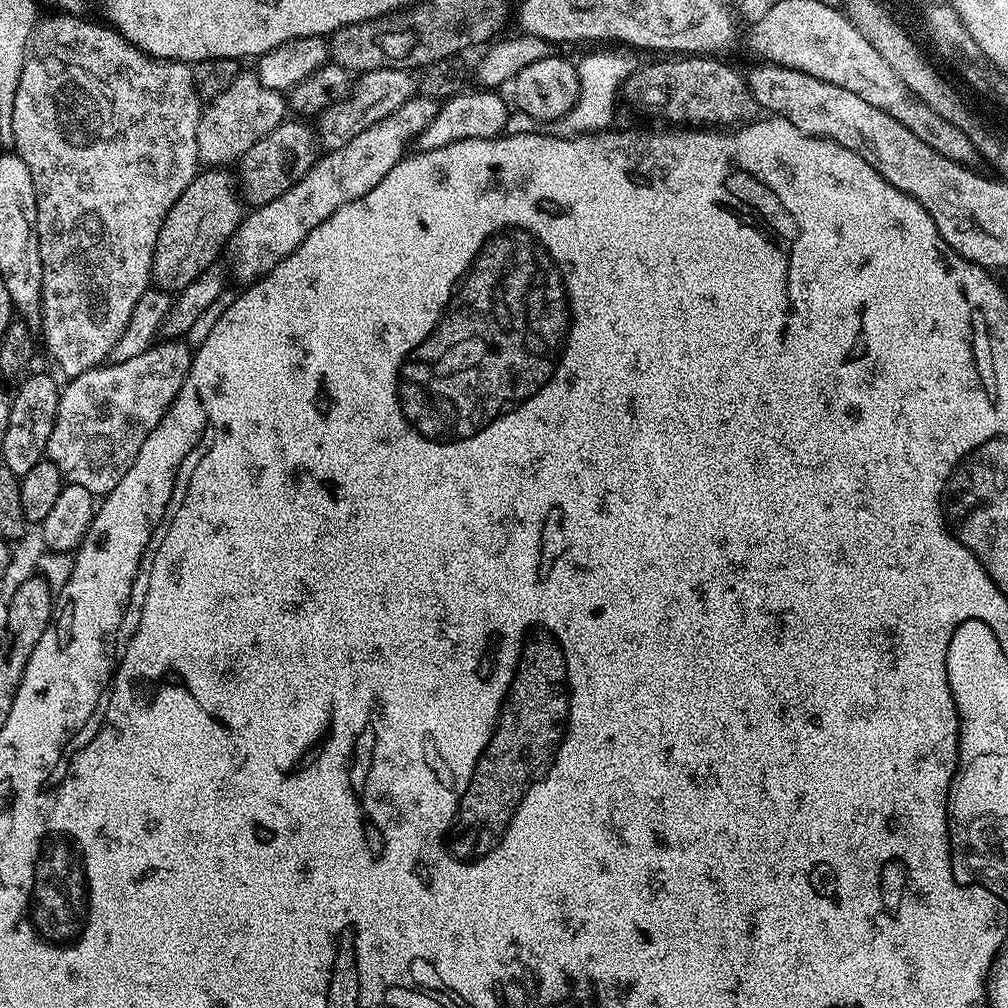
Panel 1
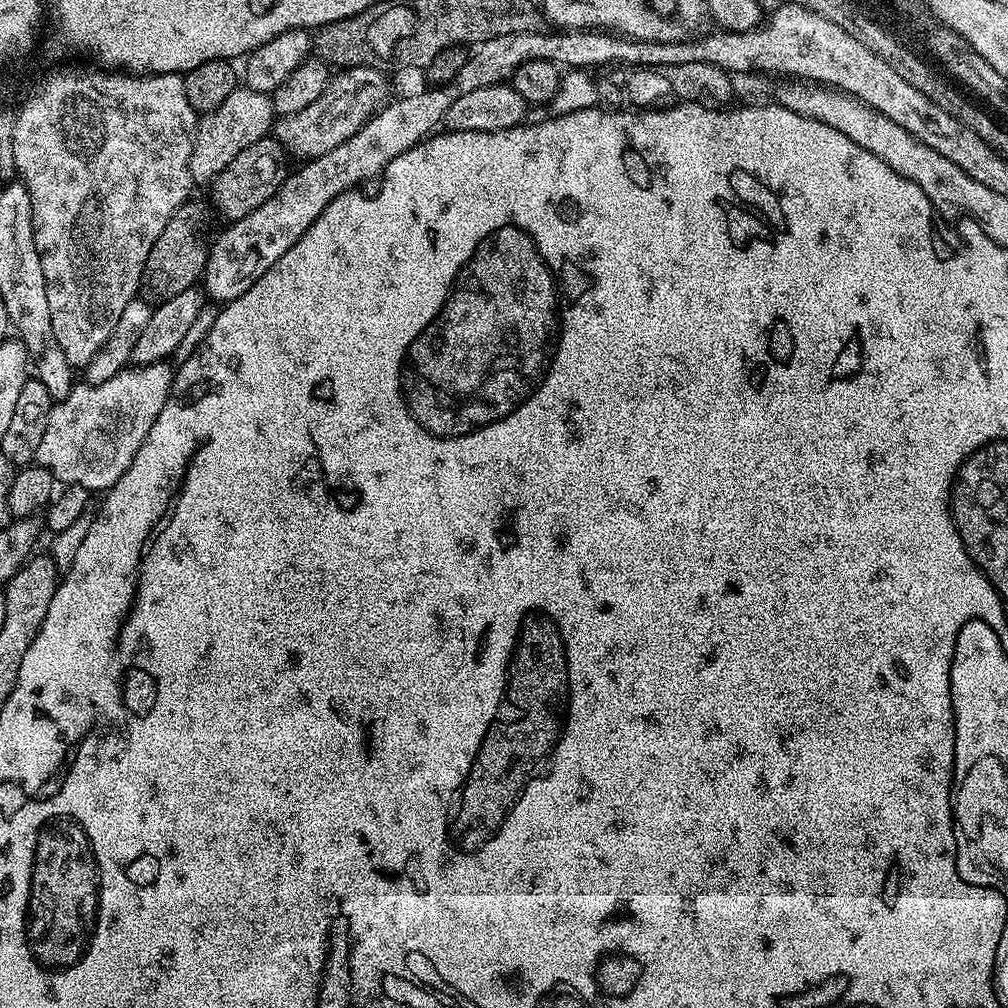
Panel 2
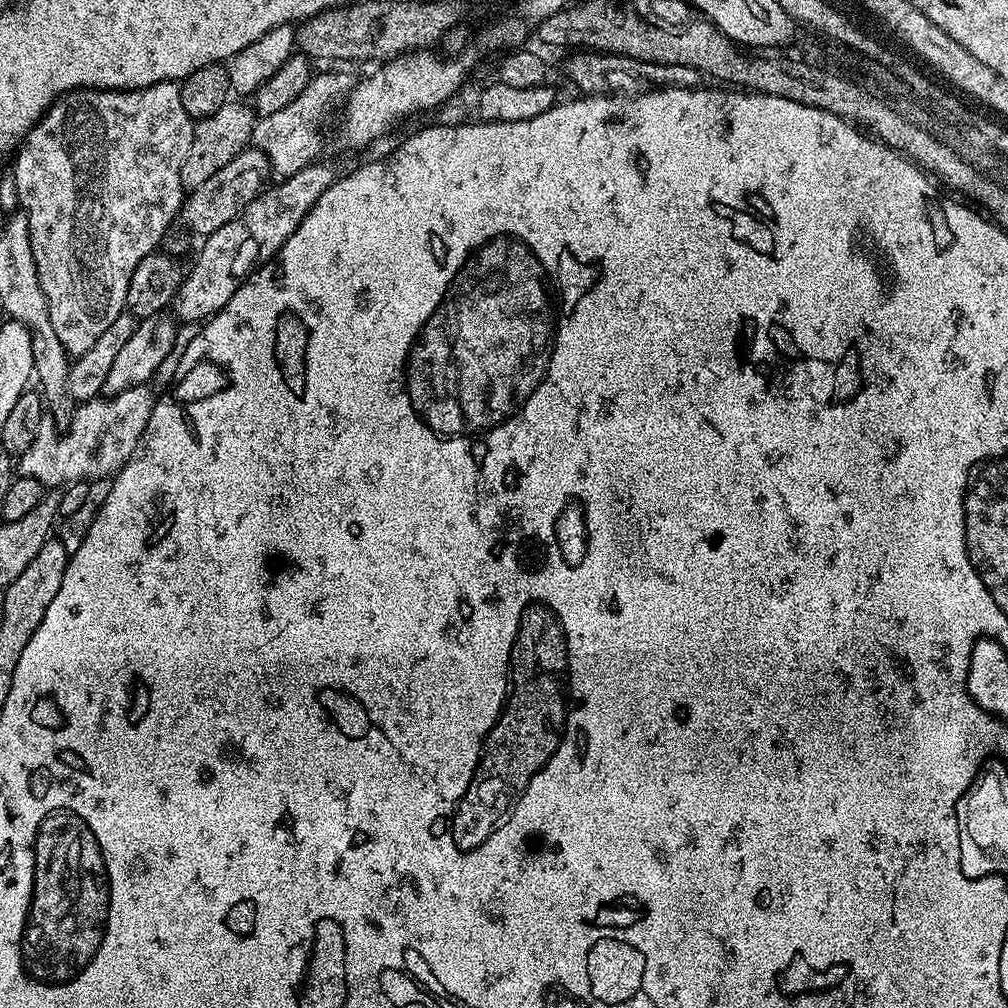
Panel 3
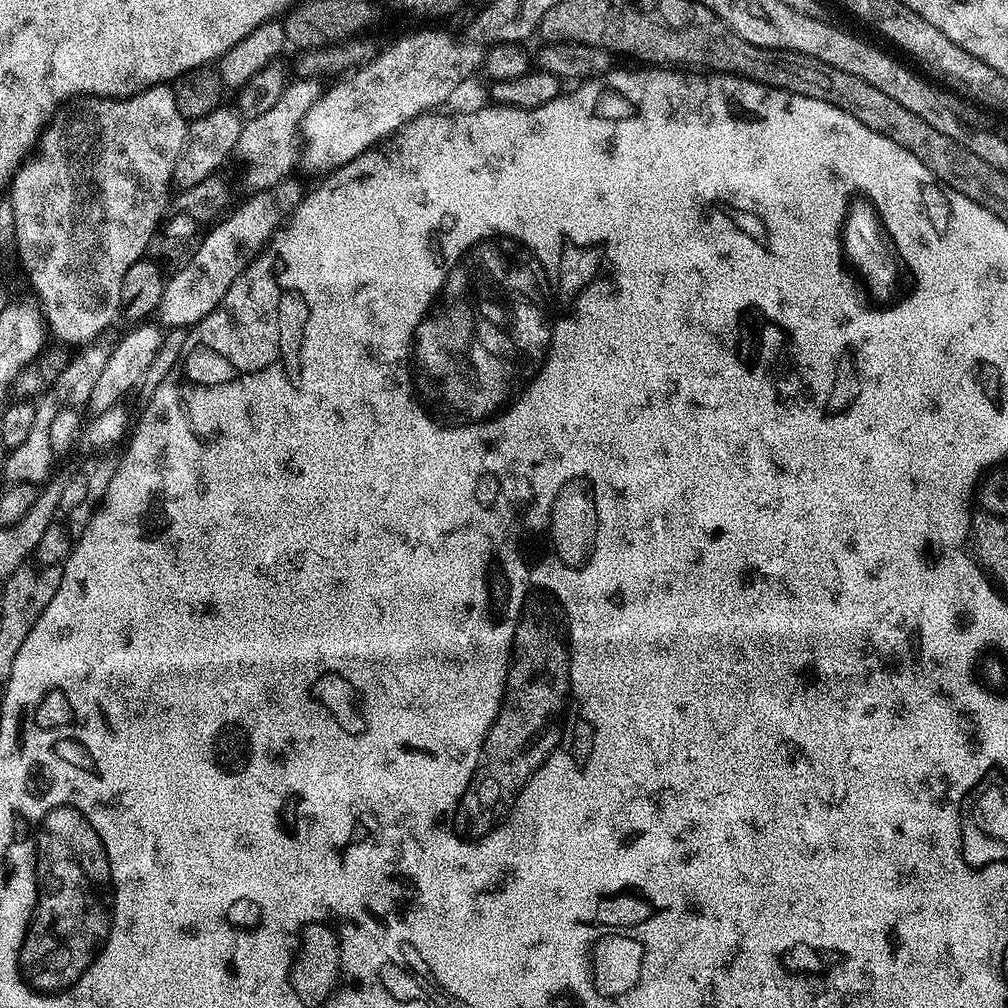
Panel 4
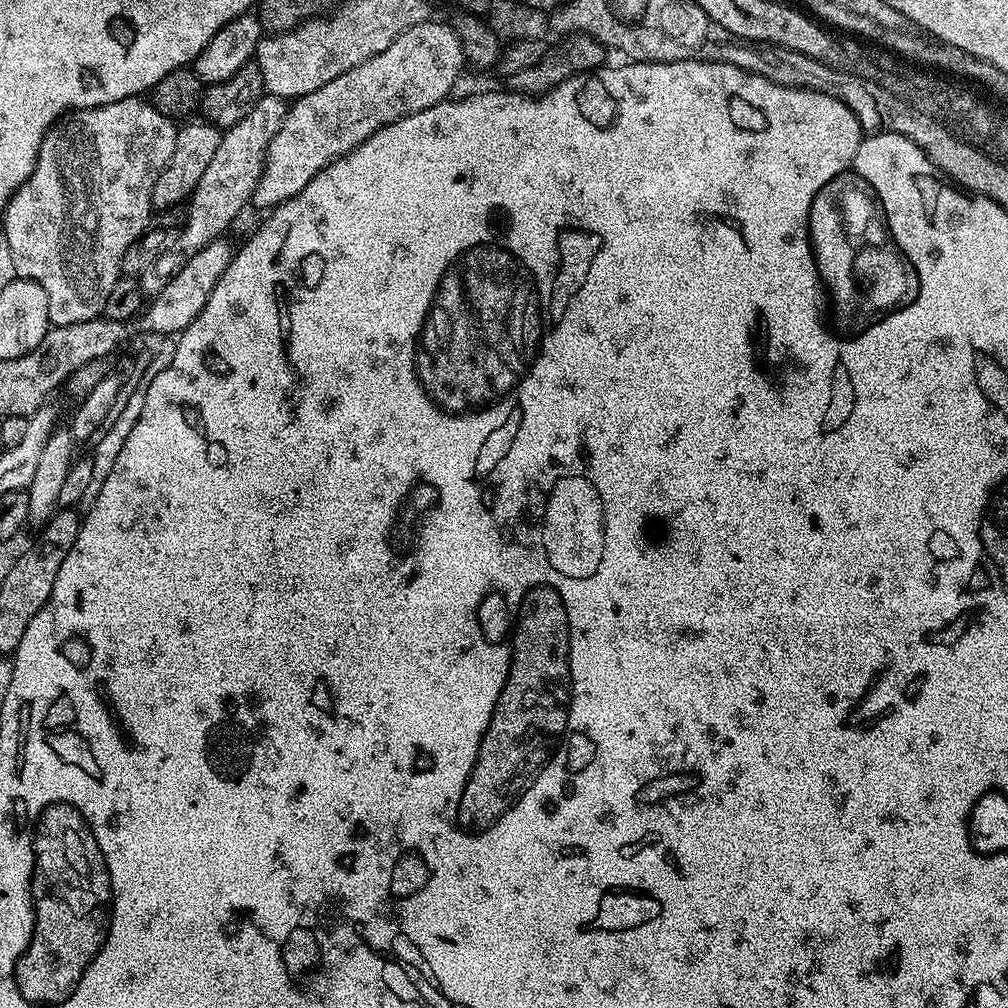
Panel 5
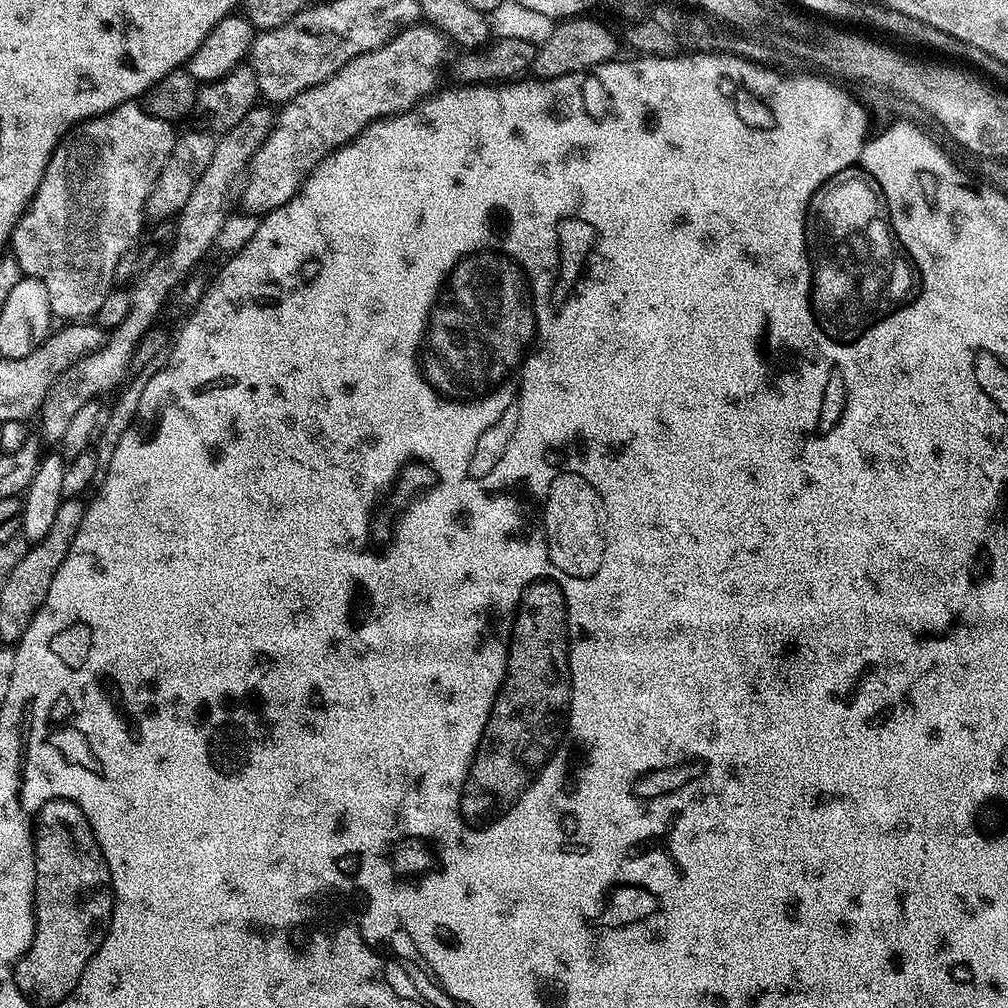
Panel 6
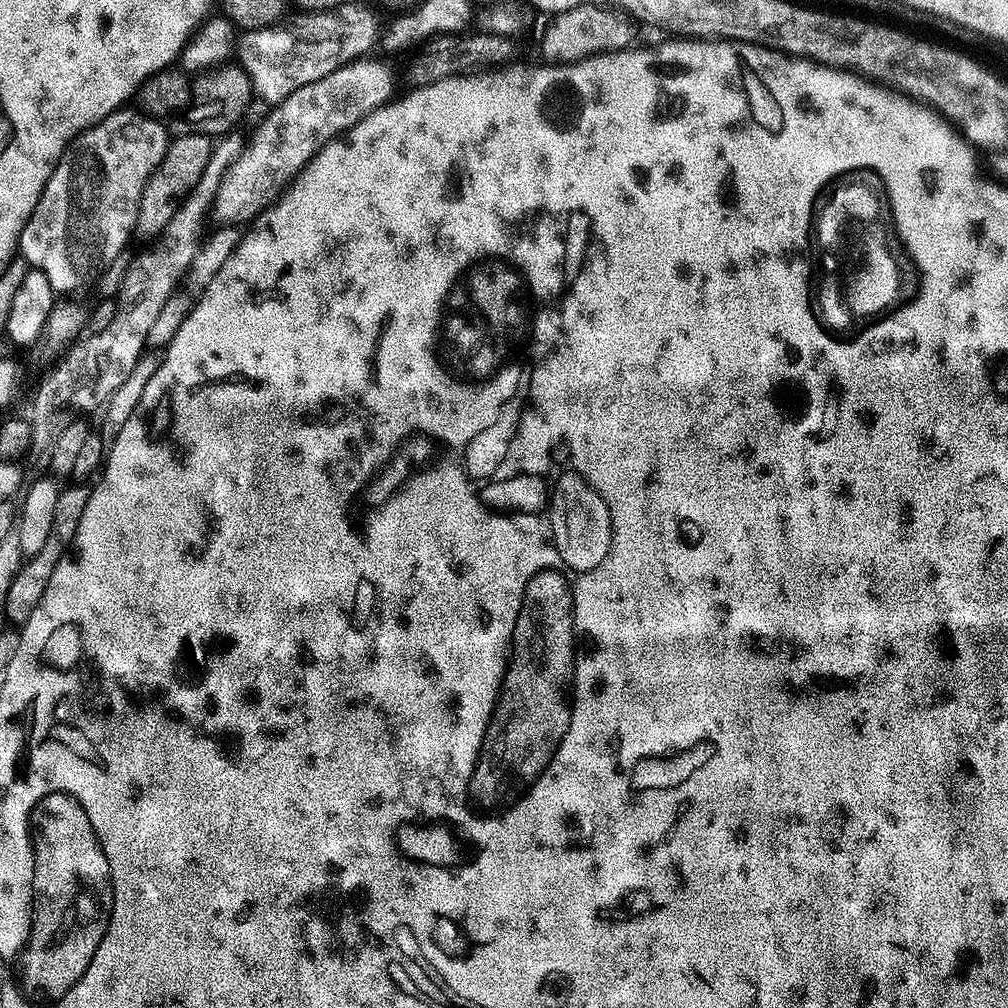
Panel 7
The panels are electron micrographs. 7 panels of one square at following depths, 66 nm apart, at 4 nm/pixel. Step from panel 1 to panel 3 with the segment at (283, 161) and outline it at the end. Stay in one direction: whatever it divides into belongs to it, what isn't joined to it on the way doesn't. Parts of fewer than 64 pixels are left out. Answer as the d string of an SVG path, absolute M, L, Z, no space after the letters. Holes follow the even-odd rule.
M251 146L238 153L222 170L214 170L202 186L191 189L185 195L184 203L180 205L178 218L184 222L191 233L197 232L200 238L214 234L220 226L239 215L244 207L258 198L270 180L270 165L268 156L262 150Z

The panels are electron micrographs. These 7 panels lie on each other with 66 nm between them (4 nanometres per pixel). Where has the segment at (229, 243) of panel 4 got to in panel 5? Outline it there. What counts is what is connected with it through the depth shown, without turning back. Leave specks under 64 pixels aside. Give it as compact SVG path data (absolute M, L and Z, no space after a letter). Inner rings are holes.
M222 238L207 244L202 250L189 257L180 272L161 290L156 298L156 303L148 310L146 308L141 315L143 318L140 326L145 331L144 333L171 336L172 333L175 335L183 332L201 312L233 257L233 247L230 248L226 240Z

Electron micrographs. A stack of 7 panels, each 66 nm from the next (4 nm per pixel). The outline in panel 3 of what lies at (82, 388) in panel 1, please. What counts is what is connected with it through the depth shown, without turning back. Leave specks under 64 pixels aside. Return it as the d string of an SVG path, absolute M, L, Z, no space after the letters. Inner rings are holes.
M147 383L116 395L109 395L104 401L95 398L75 405L71 415L69 431L59 436L57 425L51 417L44 417L44 428L38 426L38 436L48 436L48 464L44 468L56 468L60 476L39 476L36 480L48 488L67 486L76 481L91 482L105 474L115 474L120 467L136 453L140 439L144 436L146 422L150 422L154 403L153 389Z

